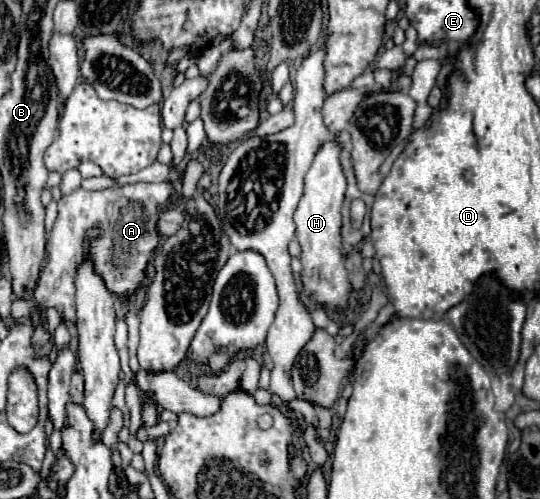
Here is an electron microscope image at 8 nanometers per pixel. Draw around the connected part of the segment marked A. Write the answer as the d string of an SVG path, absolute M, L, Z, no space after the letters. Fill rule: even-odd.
M138 182L128 186L116 186L108 190L88 192L76 190L58 200L58 216L48 232L46 240L46 268L40 276L40 284L34 290L34 300L40 306L56 308L60 318L66 324L76 322L76 272L84 262L84 256L92 256L92 264L104 284L108 284L108 292L118 298L130 298L142 286L146 276L146 266L152 260L154 250L160 242L158 232L158 216L170 204L174 196L174 186L170 182L150 184ZM88 228L100 228L100 236L88 244Z

